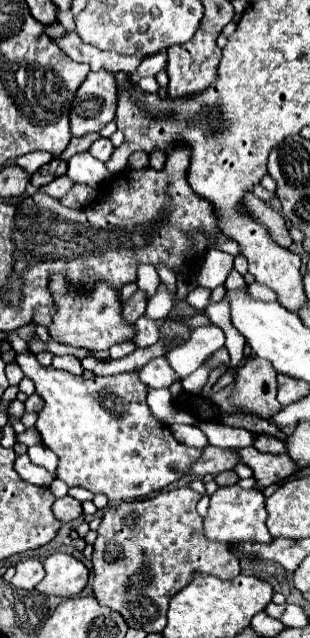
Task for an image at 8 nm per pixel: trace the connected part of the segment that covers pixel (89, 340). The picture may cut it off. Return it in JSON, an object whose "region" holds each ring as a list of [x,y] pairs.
{"region":[[[65,276],[49,278],[49,292],[57,296],[57,312],[53,314],[47,332],[55,342],[85,350],[109,350],[113,344],[133,340],[133,324],[121,320],[123,304],[119,292],[113,292],[107,284],[97,284],[89,296],[77,296],[77,292],[69,292],[67,288]]]}

